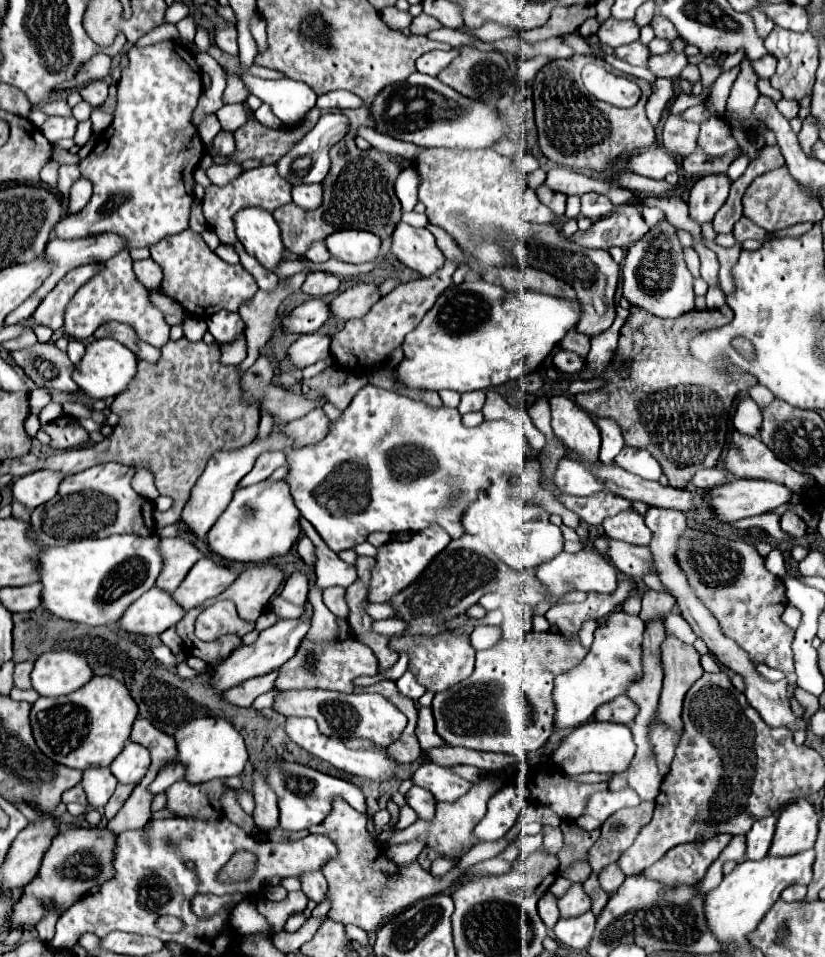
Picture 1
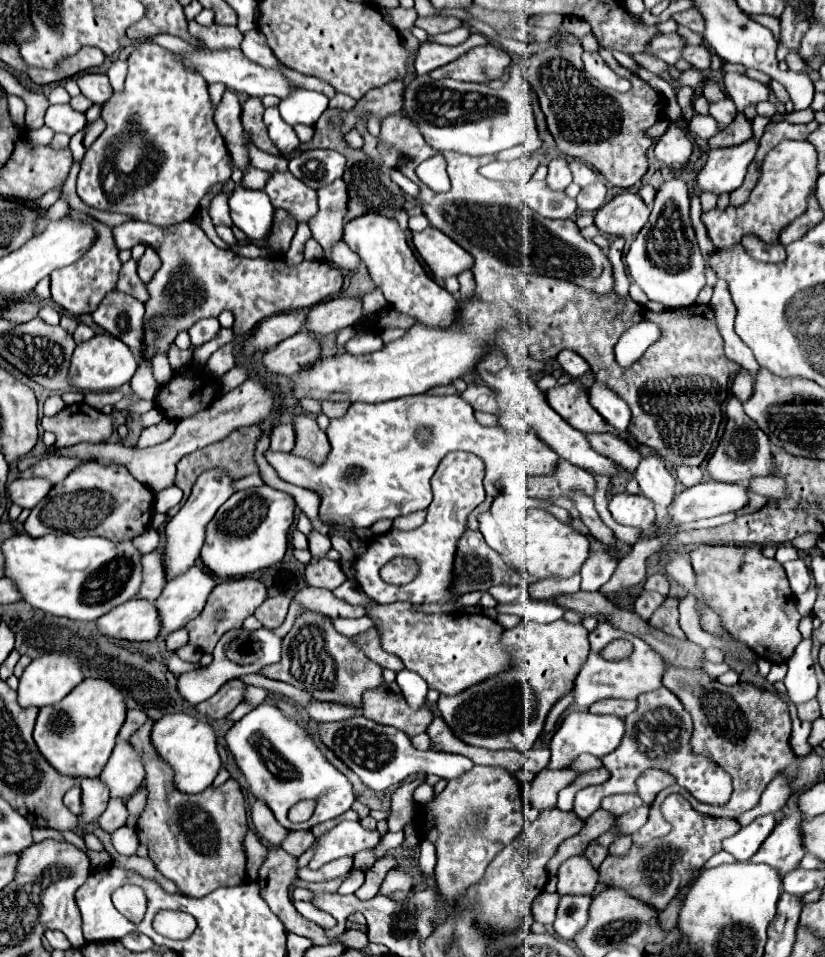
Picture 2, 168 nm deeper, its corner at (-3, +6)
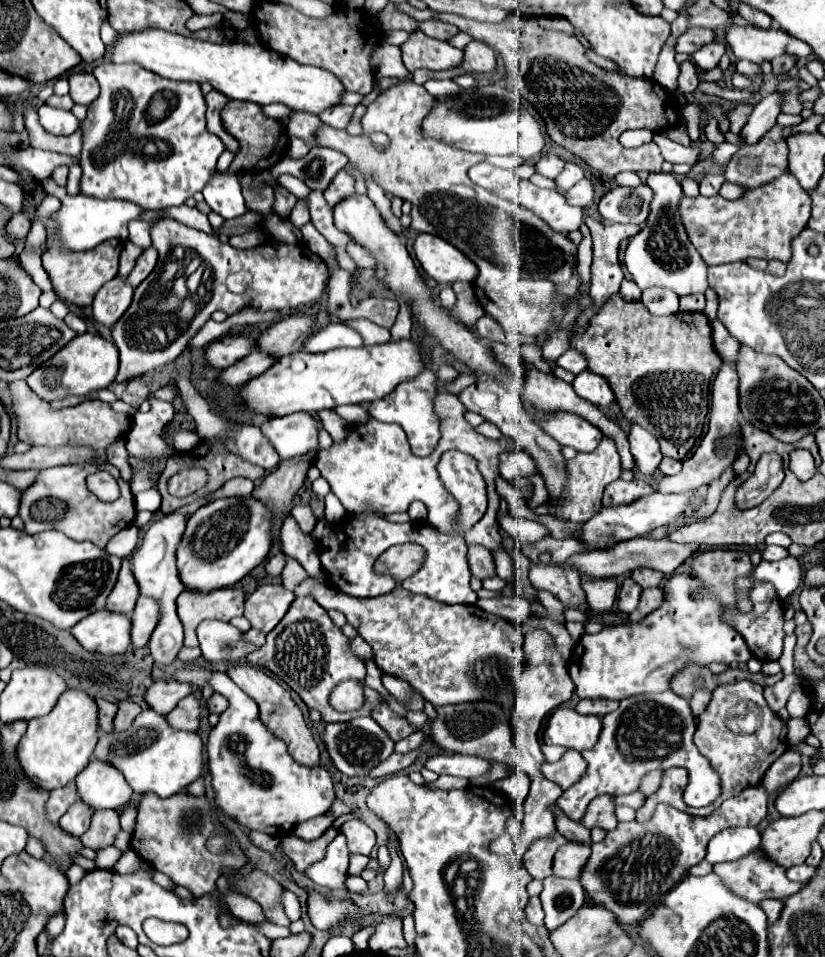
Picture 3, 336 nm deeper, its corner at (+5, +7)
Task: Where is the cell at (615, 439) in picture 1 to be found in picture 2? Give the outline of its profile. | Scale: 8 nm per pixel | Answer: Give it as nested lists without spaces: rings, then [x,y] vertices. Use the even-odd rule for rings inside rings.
[[[592,384],[590,388],[590,402],[596,408],[596,412],[618,432],[626,432],[630,424],[630,408],[624,400],[620,400],[612,390],[608,390],[602,384]]]

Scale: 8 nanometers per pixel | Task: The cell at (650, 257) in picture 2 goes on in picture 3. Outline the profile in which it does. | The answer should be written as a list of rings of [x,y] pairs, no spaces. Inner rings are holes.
[[[650,173],[646,177],[646,185],[652,187],[654,199],[648,215],[648,225],[630,239],[624,263],[632,273],[632,279],[640,289],[648,287],[666,287],[672,289],[676,295],[690,295],[690,293],[704,293],[708,289],[706,281],[706,263],[700,259],[698,251],[688,241],[688,235],[680,223],[678,201],[682,197],[682,187],[672,173]]]

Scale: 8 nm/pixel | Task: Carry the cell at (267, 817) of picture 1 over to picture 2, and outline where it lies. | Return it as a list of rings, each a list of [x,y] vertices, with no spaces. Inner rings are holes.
[[[256,800],[252,804],[252,822],[254,822],[260,838],[268,844],[280,846],[284,836],[288,834],[288,830],[276,820],[276,816],[272,814],[272,810],[268,808],[268,804],[264,800]]]

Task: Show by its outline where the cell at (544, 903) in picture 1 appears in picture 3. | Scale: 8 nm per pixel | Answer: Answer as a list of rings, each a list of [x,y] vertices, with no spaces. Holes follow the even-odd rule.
[[[532,897],[528,907],[526,907],[526,921],[540,927],[544,921],[544,911],[542,911],[542,905],[540,905],[540,899],[538,897]]]

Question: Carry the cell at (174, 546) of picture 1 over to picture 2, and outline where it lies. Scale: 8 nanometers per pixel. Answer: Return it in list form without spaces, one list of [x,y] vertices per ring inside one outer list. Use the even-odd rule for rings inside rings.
[[[156,548],[154,552],[144,554],[144,584],[140,588],[138,598],[146,598],[154,602],[162,594],[166,582],[168,576],[164,572],[164,550]]]

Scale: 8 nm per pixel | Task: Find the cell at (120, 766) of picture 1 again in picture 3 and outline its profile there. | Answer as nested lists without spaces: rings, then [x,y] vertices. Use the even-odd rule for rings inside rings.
[[[92,759],[76,777],[76,787],[78,797],[94,811],[118,811],[132,799],[132,787],[128,787],[124,775],[120,775],[116,767],[108,767],[98,759]]]

